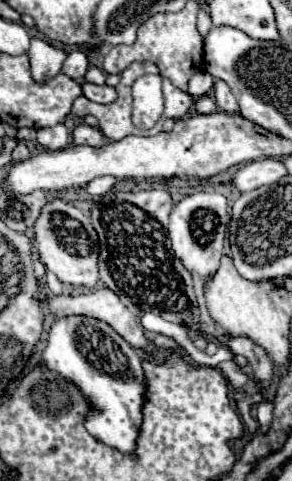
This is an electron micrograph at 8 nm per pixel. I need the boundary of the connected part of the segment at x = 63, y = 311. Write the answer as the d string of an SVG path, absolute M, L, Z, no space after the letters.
M99 287L99 289L93 289L89 293L81 293L81 295L55 295L51 299L47 299L47 309L51 313L55 313L57 317L69 317L69 315L83 315L83 317L93 317L93 319L99 319L99 321L105 321L107 325L111 325L131 347L135 349L145 349L151 341L147 339L143 327L139 327L139 319L137 315L133 315L123 303L121 299L109 291L107 287Z

